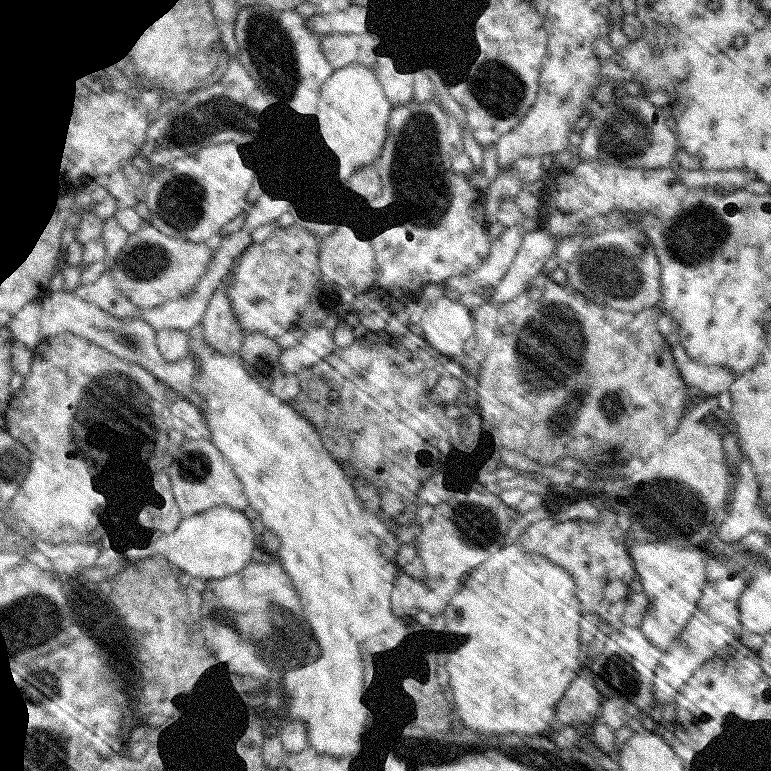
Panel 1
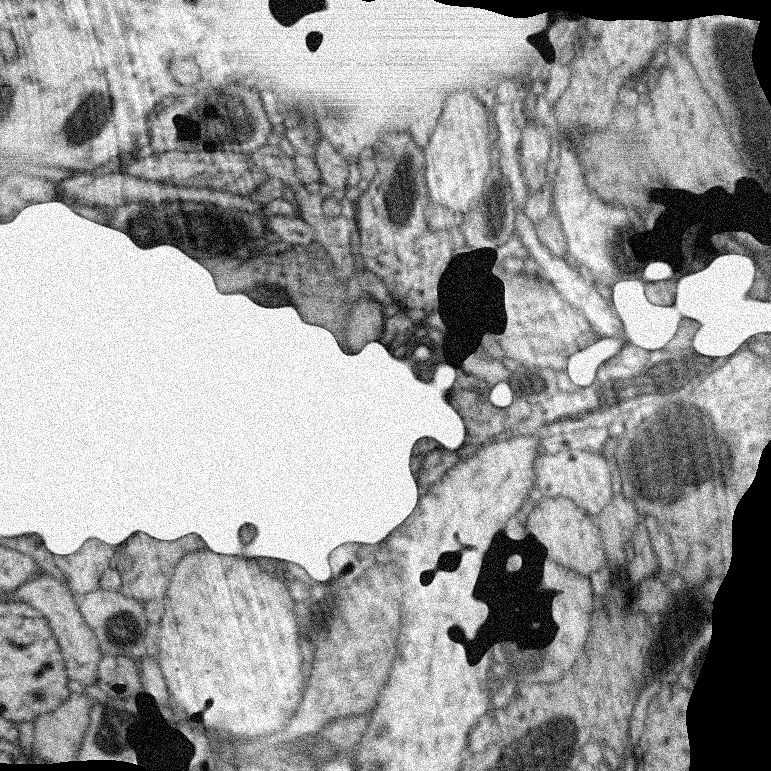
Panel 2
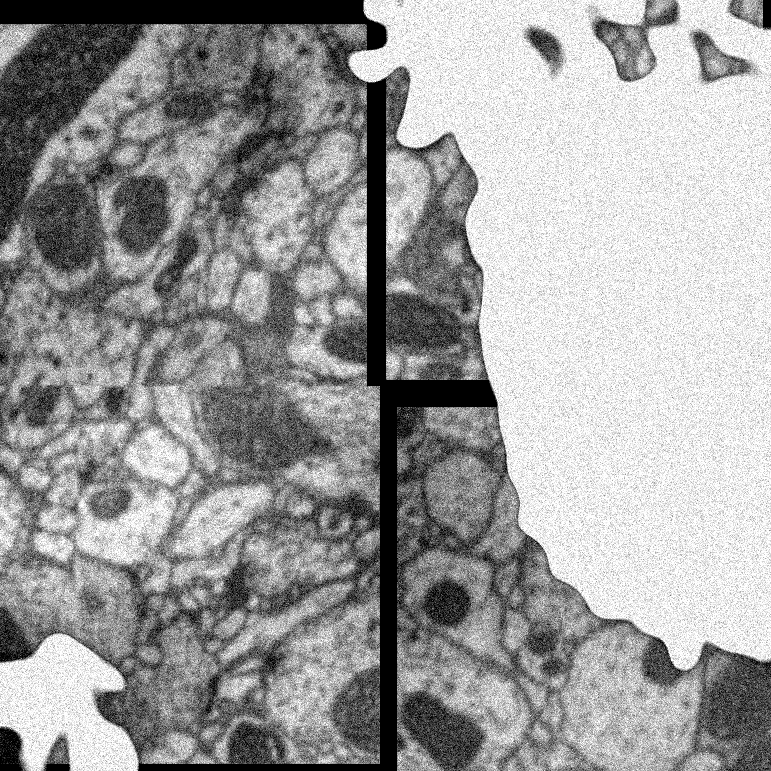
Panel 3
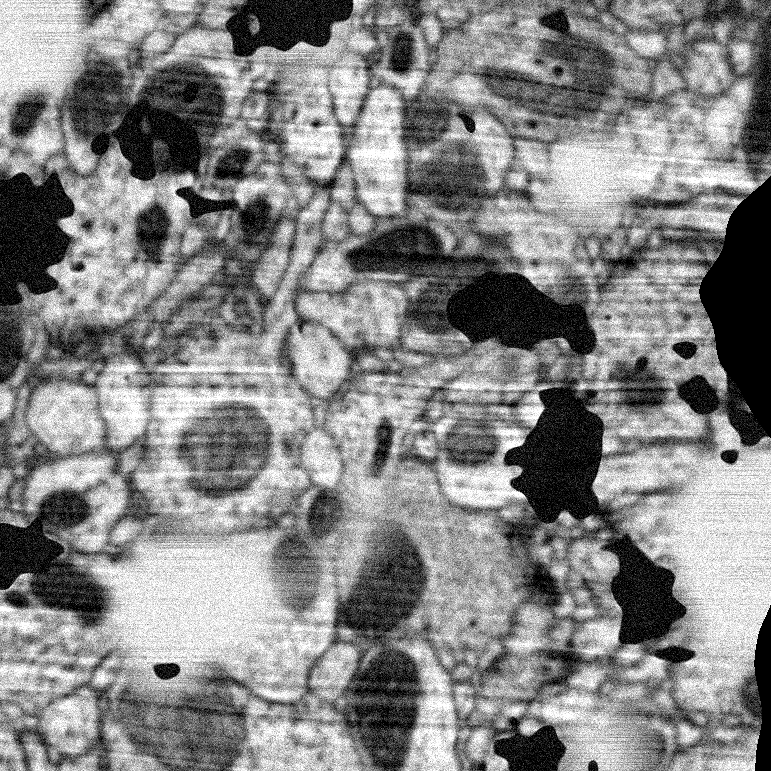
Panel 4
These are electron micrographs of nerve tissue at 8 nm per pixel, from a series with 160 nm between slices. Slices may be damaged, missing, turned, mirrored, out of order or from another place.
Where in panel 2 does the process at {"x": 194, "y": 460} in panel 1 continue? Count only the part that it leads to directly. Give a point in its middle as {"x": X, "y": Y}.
{"x": 583, "y": 475}

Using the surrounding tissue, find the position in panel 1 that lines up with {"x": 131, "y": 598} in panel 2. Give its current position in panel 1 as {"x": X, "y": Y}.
{"x": 612, "y": 630}

